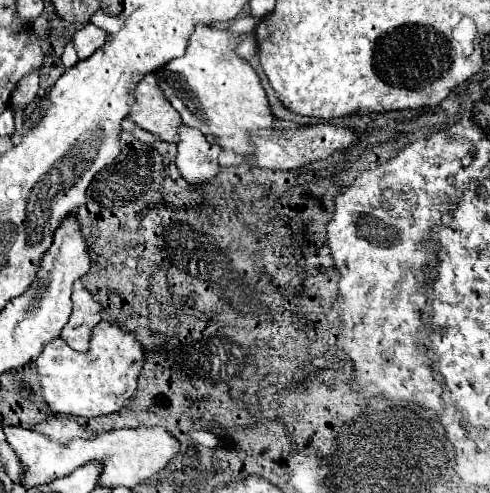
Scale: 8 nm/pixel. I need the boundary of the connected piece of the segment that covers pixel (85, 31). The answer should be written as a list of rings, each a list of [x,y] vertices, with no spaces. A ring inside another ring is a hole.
[[[87,24],[85,28],[77,30],[73,36],[73,44],[77,48],[79,60],[89,58],[95,50],[99,50],[107,40],[107,32],[103,28],[97,28],[95,24]]]

